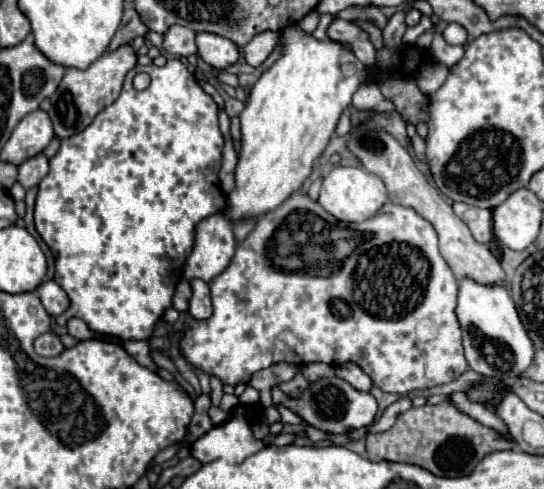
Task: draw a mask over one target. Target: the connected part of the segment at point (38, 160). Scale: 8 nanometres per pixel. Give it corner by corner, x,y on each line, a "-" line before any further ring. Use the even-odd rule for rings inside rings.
39,153
39,155
27,159
27,161
23,161
23,163
19,165
17,181
19,181
25,189
31,189
31,187
39,185
39,181
47,175
47,171
49,171
49,161
47,161
47,157
45,157
43,153

